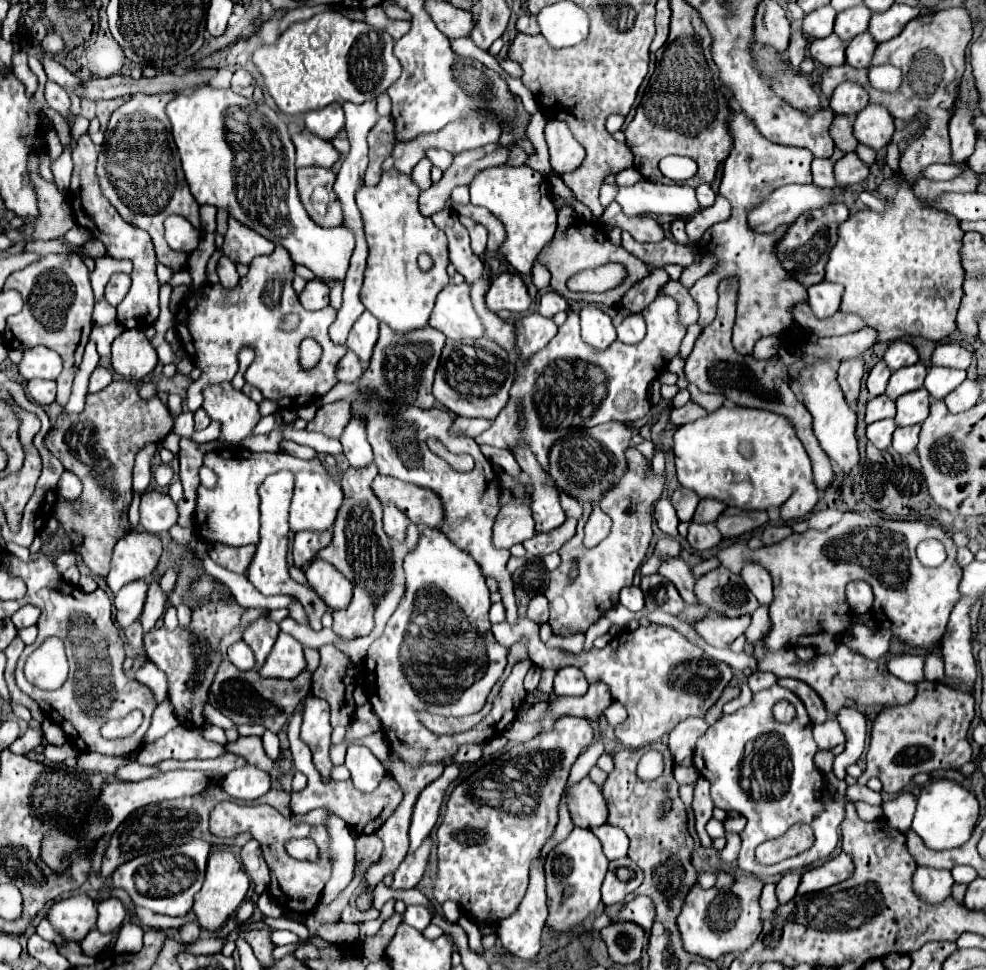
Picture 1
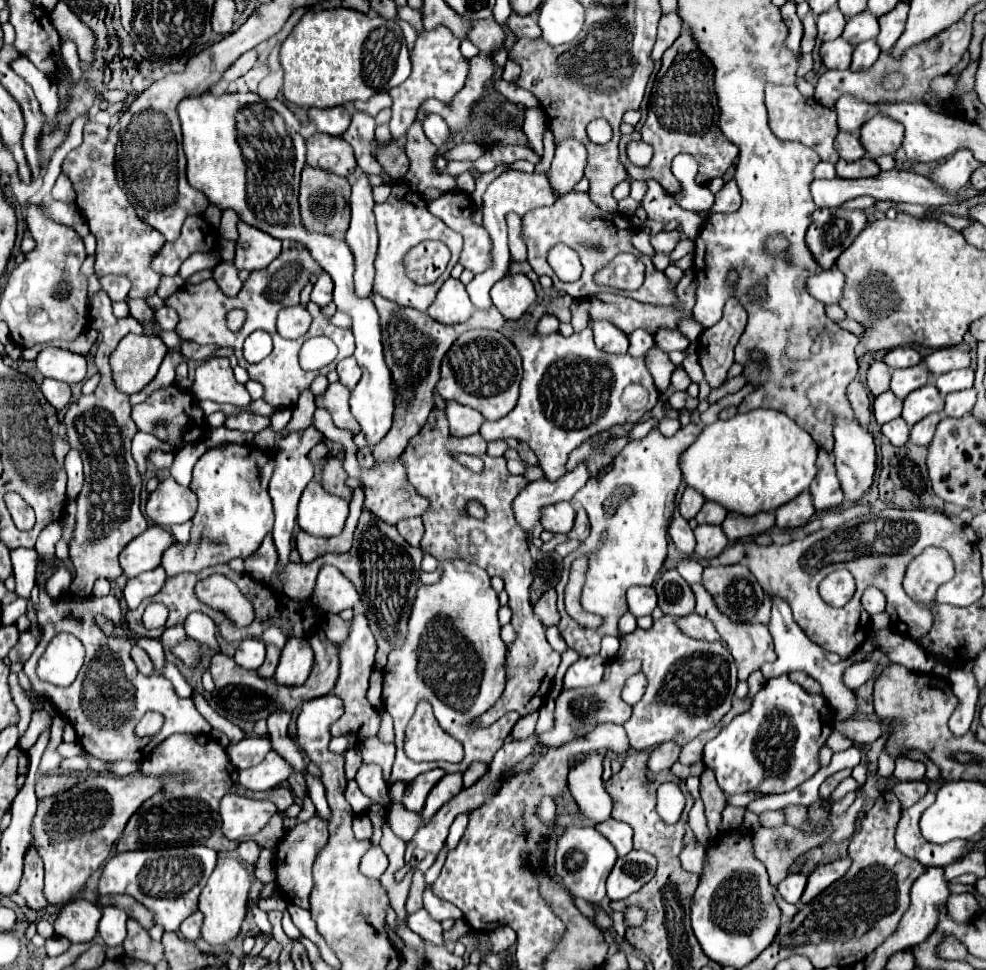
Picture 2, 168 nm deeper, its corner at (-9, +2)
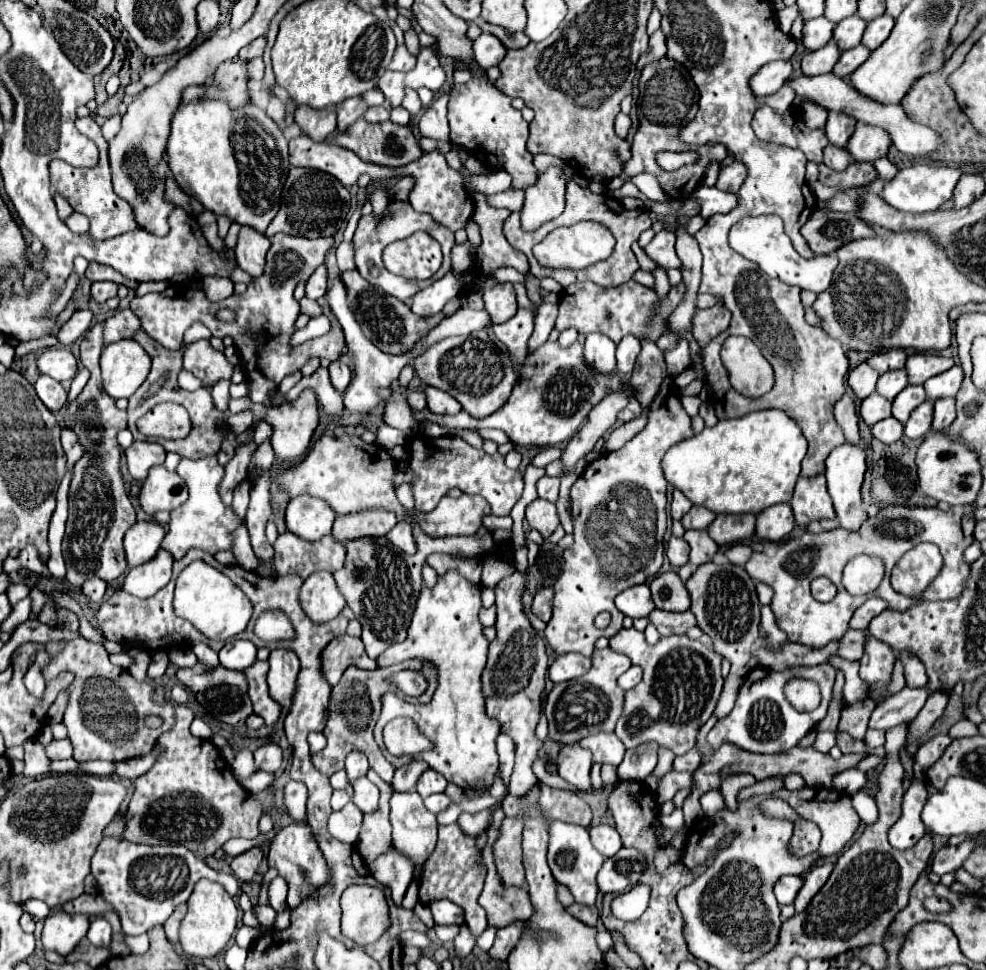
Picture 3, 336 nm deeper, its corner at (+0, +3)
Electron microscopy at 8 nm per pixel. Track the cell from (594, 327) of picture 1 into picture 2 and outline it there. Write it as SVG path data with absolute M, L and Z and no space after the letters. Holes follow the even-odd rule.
M595 320L591 322L591 330L595 334L595 344L599 350L605 350L611 354L627 352L629 340L627 336L623 336L623 332L619 332L619 328L615 328L615 324L607 320Z

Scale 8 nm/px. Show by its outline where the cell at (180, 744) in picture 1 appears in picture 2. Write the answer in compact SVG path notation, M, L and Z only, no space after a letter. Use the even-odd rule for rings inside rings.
M247 736L241 742L237 742L235 746L231 746L227 750L231 762L243 770L261 763L267 752L271 750L271 740L267 736L255 737Z

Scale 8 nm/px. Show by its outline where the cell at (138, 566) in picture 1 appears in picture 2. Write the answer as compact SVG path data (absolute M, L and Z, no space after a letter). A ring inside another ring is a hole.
M149 526L143 534L133 538L119 554L119 564L127 578L141 572L155 570L161 564L163 552L173 544L173 536L161 526Z

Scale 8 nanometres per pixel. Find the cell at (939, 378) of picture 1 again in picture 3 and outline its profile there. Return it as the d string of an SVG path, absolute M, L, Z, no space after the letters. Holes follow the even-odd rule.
M960 365L950 367L950 371L944 371L942 375L934 375L924 383L926 389L926 397L936 401L942 397L954 397L960 389L962 383L962 369Z

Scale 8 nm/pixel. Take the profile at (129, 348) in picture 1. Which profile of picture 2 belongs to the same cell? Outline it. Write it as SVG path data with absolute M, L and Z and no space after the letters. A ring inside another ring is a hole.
M127 334L111 354L111 370L119 390L135 394L147 386L155 378L165 354L167 346L159 336Z

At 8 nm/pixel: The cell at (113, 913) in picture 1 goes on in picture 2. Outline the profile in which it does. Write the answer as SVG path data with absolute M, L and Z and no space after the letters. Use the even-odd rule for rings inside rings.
M115 906L103 908L103 918L99 920L99 936L109 948L117 948L123 944L125 922L127 922L127 914L121 908Z

